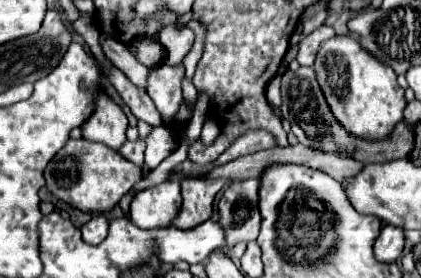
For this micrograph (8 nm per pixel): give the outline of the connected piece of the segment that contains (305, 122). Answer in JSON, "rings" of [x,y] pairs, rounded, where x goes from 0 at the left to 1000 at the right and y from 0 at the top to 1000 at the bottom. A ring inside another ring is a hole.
{"rings":[[[710,245],[705,259],[682,252],[667,281],[667,338],[672,338],[667,410],[686,432],[691,475],[710,496],[715,518],[724,518],[734,532],[753,532],[753,540],[786,540],[786,547],[800,547],[810,525],[843,518],[843,496],[834,482],[824,482],[805,453],[796,417],[786,410],[786,396],[767,353],[767,331],[753,302],[743,245]]]}

